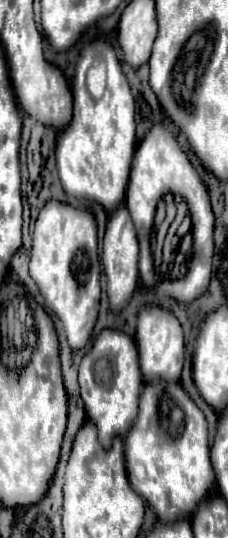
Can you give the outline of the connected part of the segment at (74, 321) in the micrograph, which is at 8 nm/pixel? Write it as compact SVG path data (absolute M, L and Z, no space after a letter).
M58 201L46 203L34 227L30 277L38 285L46 307L62 321L70 349L82 349L94 331L100 303L100 261L94 215L74 211Z

